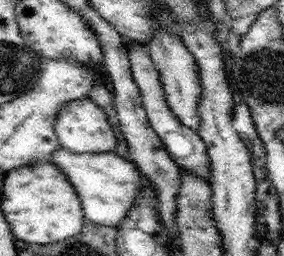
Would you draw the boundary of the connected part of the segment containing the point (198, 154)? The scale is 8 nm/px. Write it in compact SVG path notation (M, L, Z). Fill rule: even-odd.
M130 40L128 44L130 44L128 46L128 59L130 60L132 77L135 84L139 87L142 105L145 107L150 125L154 128L161 142L165 145L173 162L178 164L179 170L187 169L210 182L212 176L210 176L210 160L207 147L199 136L198 131L183 125L177 118L177 115L171 112L168 102L166 101L163 90L164 86L161 84L158 70L150 57L149 47L134 40Z

